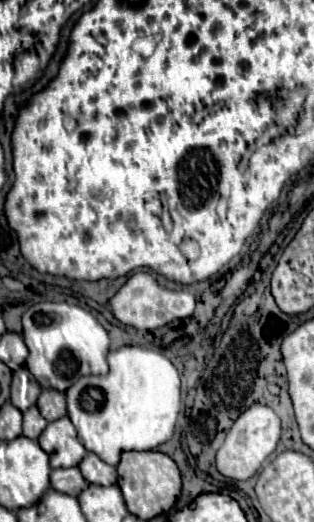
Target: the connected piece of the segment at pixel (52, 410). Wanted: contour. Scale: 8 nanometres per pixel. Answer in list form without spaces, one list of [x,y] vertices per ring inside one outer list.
[[[42,389],[38,397],[38,409],[46,421],[56,421],[66,415],[66,399],[62,391]]]

